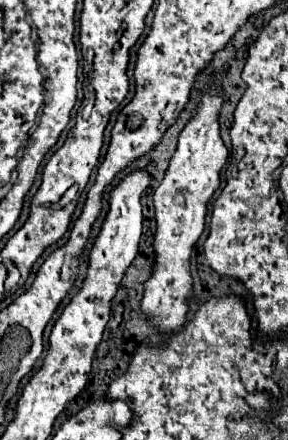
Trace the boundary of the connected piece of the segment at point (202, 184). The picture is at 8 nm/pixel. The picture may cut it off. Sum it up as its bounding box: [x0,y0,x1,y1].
[141,87,227,333]

